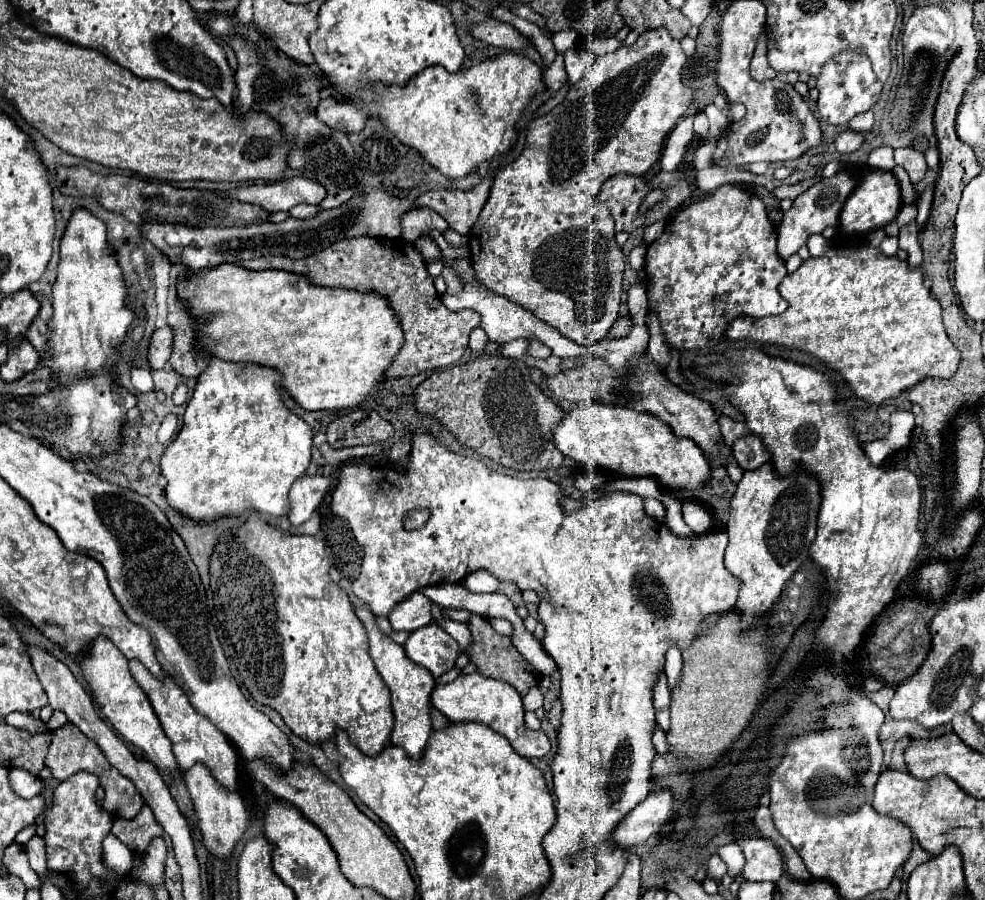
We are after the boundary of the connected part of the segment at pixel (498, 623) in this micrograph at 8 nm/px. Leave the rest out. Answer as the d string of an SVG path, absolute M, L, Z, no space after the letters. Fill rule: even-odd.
M493 617L493 619L489 619L489 623L491 623L491 627L493 627L497 633L507 635L507 637L511 637L511 635L513 635L511 623L509 623L507 619L497 619L497 617Z

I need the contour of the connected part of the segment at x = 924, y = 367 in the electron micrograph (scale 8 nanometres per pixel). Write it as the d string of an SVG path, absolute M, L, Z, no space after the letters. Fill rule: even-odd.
M865 245L865 247L845 247L845 249L837 249L831 247L825 255L821 255L819 259L807 259L801 263L801 267L795 273L789 273L781 285L779 285L779 293L785 301L789 301L789 307L785 313L775 315L775 317L761 317L761 319L753 319L753 317L735 317L733 321L729 321L727 329L725 329L725 337L729 341L759 341L759 343L771 343L771 345L779 345L779 347L787 347L787 349L797 349L801 353L807 353L811 357L817 357L819 361L823 361L827 367L831 367L835 373L839 373L843 377L843 381L847 383L847 387L865 403L883 403L887 399L895 399L901 391L913 387L915 383L919 383L925 377L951 377L959 365L959 349L951 343L951 339L945 333L943 321L941 321L941 305L933 299L933 295L929 293L929 289L923 285L923 273L921 269L909 269L907 261L899 261L897 257L885 257L877 247Z

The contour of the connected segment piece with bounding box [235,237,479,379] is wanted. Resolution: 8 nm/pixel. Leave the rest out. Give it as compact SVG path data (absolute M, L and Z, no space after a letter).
M349 237L345 241L337 241L323 249L321 253L313 253L305 259L289 259L289 257L259 257L251 261L235 261L237 267L245 267L249 271L263 269L283 269L291 273L307 275L315 285L325 287L347 287L347 289L377 289L381 295L387 295L391 307L401 319L405 345L393 359L393 365L387 369L385 377L411 377L427 369L447 367L455 363L469 341L469 333L479 325L479 315L475 311L449 311L437 291L433 291L433 279L429 277L425 263L415 249L413 243L403 239L387 239L387 237Z

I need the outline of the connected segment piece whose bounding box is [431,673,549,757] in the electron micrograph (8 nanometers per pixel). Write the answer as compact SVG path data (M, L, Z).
M481 673L459 675L451 683L435 685L431 693L431 703L453 723L459 723L459 721L485 723L495 733L503 735L521 757L543 757L549 753L549 739L541 731L531 731L525 727L523 723L525 709L521 703L521 695L513 687L509 687L509 683L505 681L489 679L489 677L483 677Z

